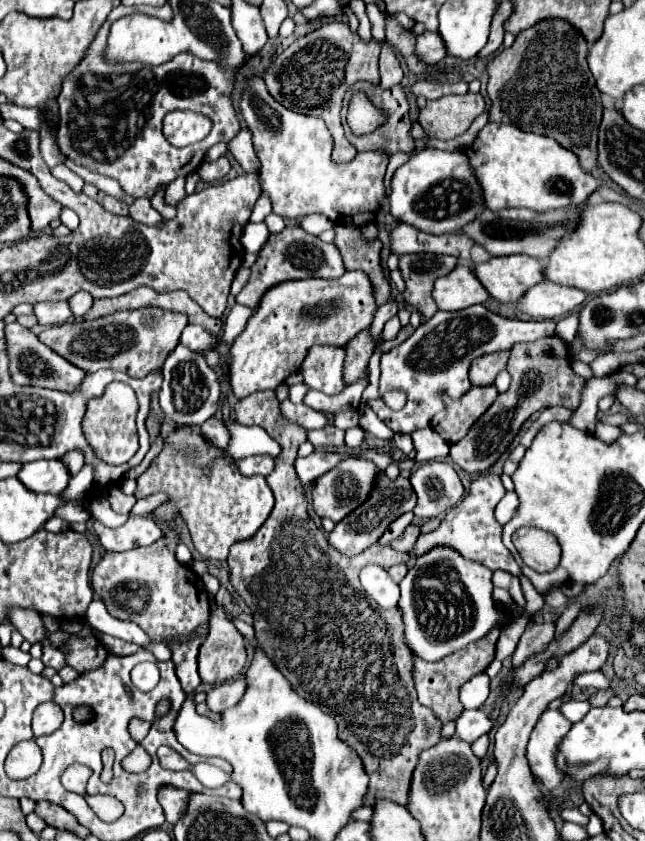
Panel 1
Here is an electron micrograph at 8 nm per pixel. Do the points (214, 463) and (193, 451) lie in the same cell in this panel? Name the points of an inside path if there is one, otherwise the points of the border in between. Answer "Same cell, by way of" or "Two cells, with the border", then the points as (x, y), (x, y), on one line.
Same cell, by way of (204, 455)

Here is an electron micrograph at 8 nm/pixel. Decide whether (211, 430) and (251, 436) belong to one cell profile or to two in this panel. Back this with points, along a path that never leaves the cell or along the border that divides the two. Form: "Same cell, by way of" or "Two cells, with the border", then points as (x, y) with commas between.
Two cells, with the border (219, 416), (221, 420), (225, 423), (225, 426), (228, 428), (229, 431), (228, 446), (222, 451)

